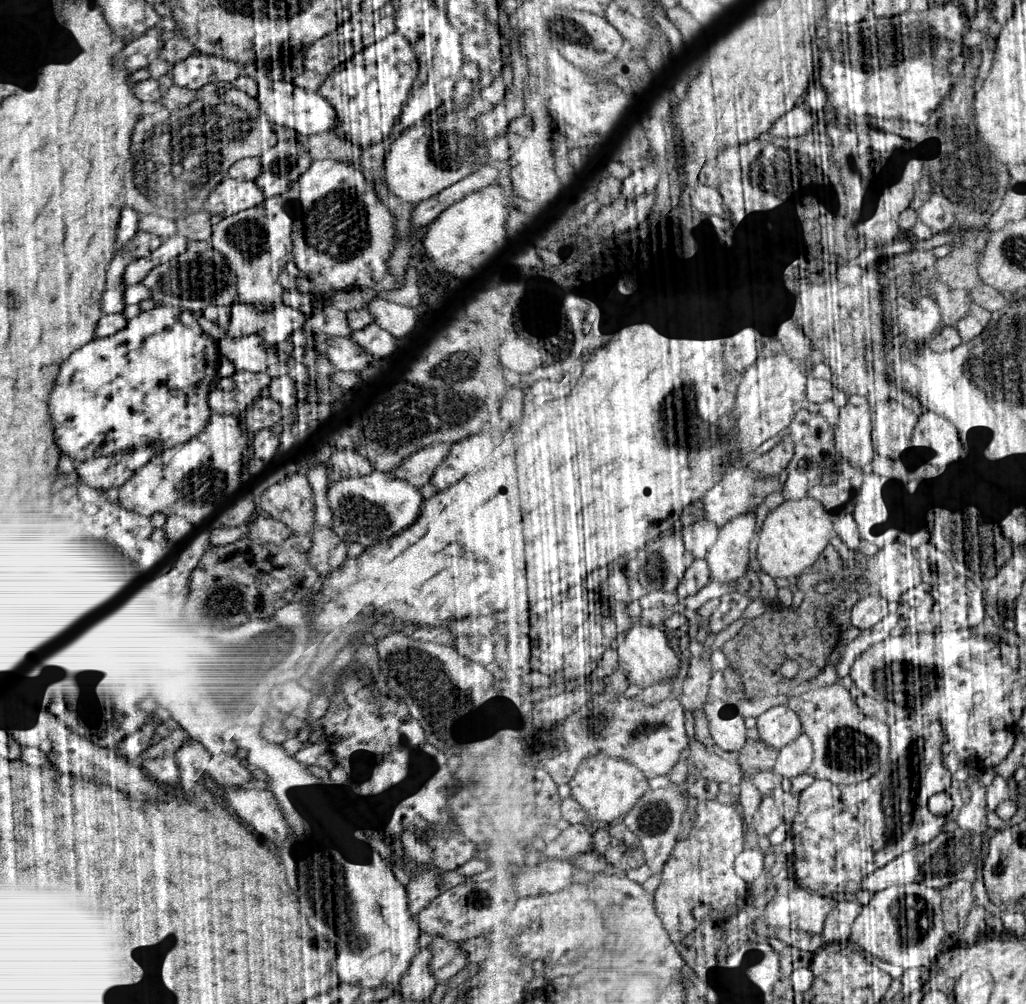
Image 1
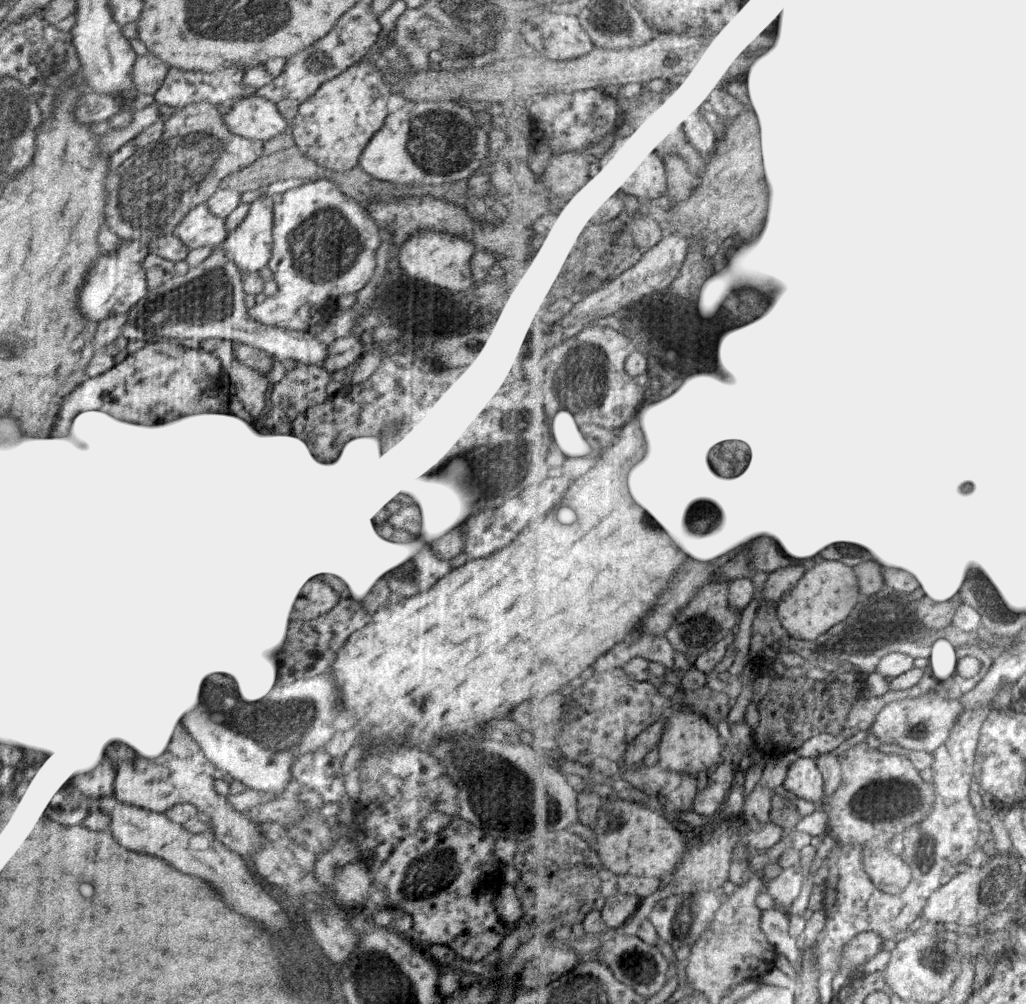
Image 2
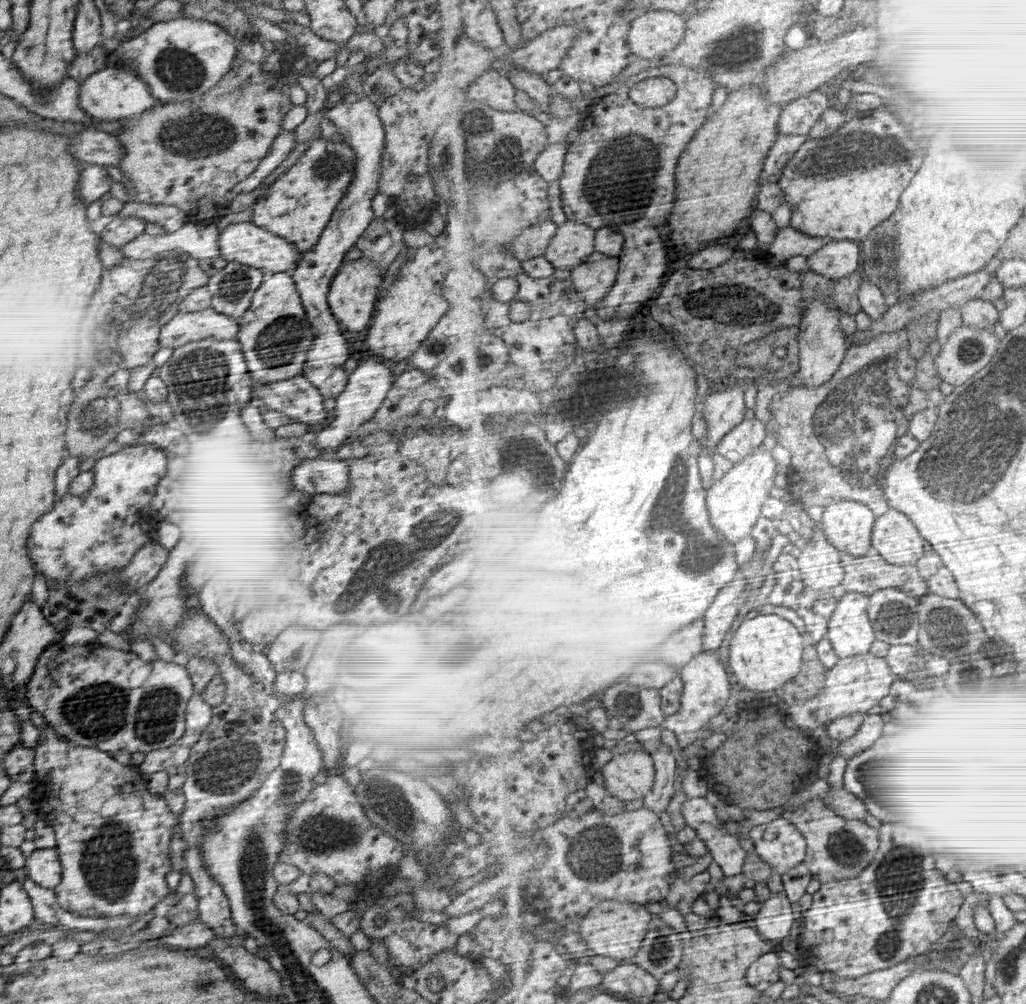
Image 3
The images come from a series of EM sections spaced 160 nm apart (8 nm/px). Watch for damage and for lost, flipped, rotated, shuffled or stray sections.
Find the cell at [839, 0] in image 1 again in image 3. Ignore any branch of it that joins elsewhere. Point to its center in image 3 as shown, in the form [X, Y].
[799, 117]

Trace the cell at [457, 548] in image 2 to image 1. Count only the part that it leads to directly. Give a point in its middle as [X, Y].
[419, 467]

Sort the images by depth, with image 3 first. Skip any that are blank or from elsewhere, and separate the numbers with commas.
3, 1, 2

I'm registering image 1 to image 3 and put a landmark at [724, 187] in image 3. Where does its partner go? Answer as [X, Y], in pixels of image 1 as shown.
[783, 55]

